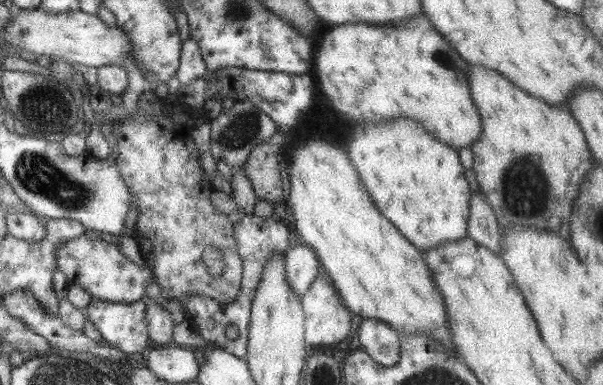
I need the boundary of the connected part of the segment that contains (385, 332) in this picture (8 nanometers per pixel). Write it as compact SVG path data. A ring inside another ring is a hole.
M364 319L365 321L359 325L359 331L357 331L357 341L361 349L381 366L395 365L400 358L399 335L384 322Z

